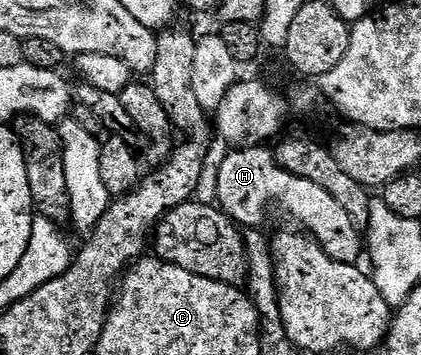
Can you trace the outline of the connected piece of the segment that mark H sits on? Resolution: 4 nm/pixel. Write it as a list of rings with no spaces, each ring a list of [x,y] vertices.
[[[267,146],[242,147],[229,150],[229,155],[216,171],[216,195],[218,206],[233,223],[241,228],[260,229],[268,215],[268,203],[281,207],[296,224],[318,241],[318,245],[334,261],[343,263],[361,262],[366,251],[366,239],[361,228],[350,221],[350,213],[326,193],[326,189],[306,181],[280,167],[275,154]]]

